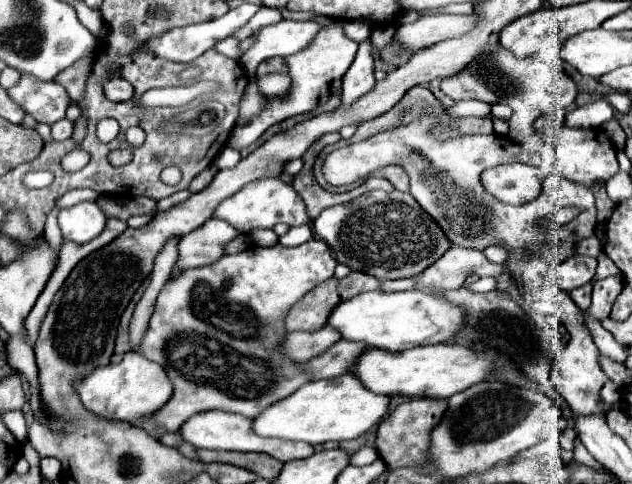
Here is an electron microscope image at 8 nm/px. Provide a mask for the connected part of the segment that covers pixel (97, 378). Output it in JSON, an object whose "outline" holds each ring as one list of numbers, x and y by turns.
{"outline":[[125,353,125,359,117,365,109,363,105,367,93,369,89,375,75,379,73,389,81,397,81,403,87,411,105,417,105,419,119,419,129,423,143,423,143,429,153,435,155,439,163,435,163,429,155,429,149,421,145,421,145,415,151,415,155,409,165,405,165,401,171,397,171,381,167,381,167,375,163,373,163,367,145,359,139,353]]}

